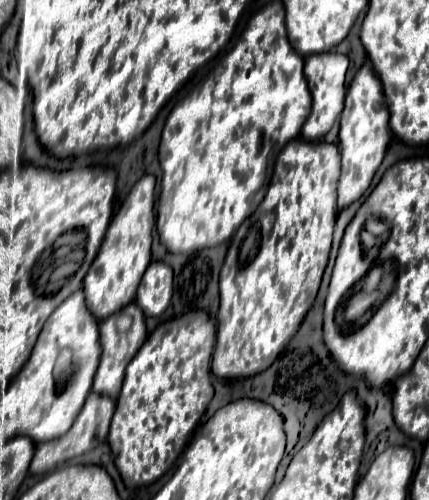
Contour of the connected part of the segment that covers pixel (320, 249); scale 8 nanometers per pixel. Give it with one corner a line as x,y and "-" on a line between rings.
295,138
279,154
263,202
239,226
237,236
231,238
225,264
221,268
221,306
217,314
217,344
213,352
213,374
217,378
237,380
267,370
299,330
317,296
321,276
329,260
331,236
337,218
335,190
339,166
339,148
327,142
305,142

